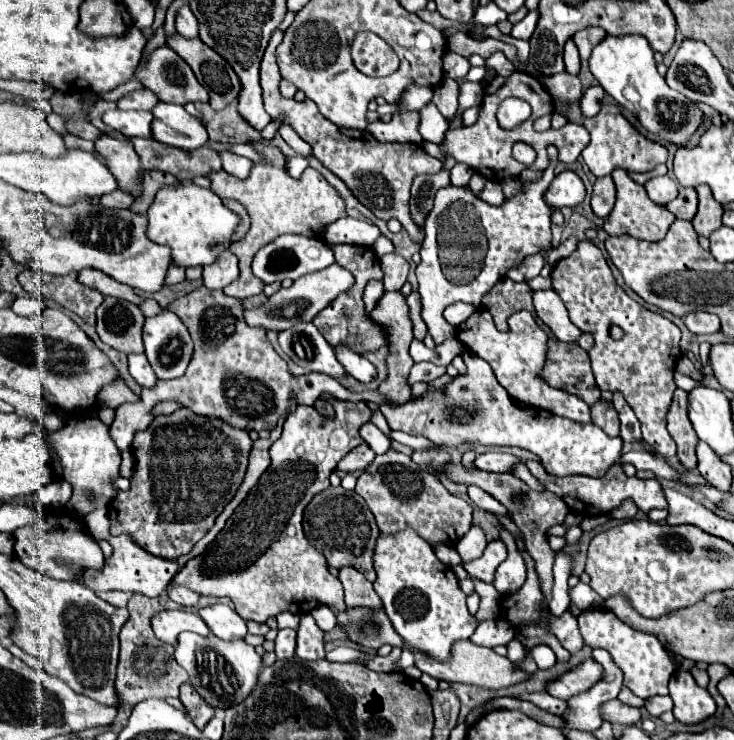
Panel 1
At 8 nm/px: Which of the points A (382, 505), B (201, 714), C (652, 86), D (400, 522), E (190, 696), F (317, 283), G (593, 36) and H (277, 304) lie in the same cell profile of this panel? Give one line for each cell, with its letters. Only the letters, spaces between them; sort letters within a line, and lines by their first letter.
A D
B E
C
F H
G

